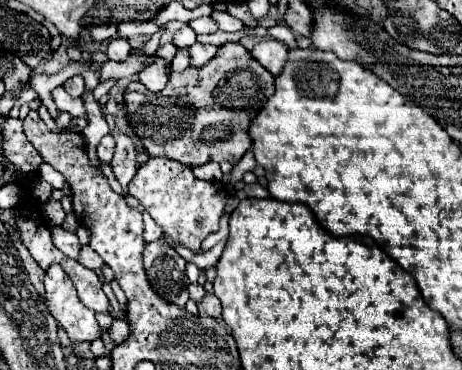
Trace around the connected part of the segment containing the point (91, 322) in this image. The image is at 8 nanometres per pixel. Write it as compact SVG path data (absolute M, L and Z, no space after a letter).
M52 264L44 276L46 308L56 318L58 326L66 330L72 342L92 342L102 336L102 330L94 318L94 312L86 308L76 294L74 284L62 266Z

